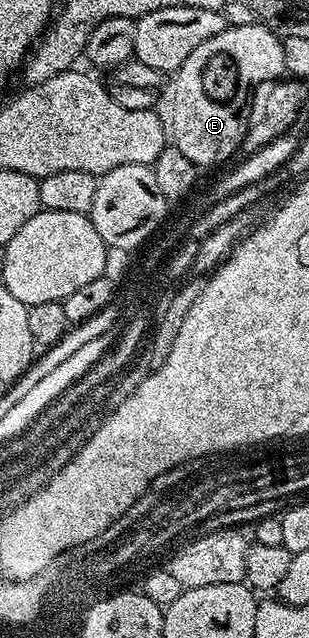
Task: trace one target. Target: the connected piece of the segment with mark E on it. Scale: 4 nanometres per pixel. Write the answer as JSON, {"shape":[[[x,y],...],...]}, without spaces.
{"shape":[[[254,23],[251,25],[232,25],[230,24],[224,31],[215,35],[213,38],[207,39],[201,46],[197,47],[191,55],[187,57],[183,62],[181,68],[176,72],[175,78],[175,97],[173,99],[173,113],[171,115],[173,119],[173,125],[171,121],[171,139],[176,148],[191,160],[191,162],[198,165],[200,168],[205,169],[217,162],[219,162],[231,149],[234,150],[240,143],[237,137],[240,137],[241,129],[243,129],[243,123],[241,123],[241,115],[235,115],[239,111],[239,107],[243,105],[243,99],[245,99],[245,93],[247,93],[247,87],[253,85],[253,81],[257,81],[257,77],[266,77],[268,81],[276,82],[278,78],[285,73],[285,47],[282,38],[278,36],[276,32],[268,24]]]}

